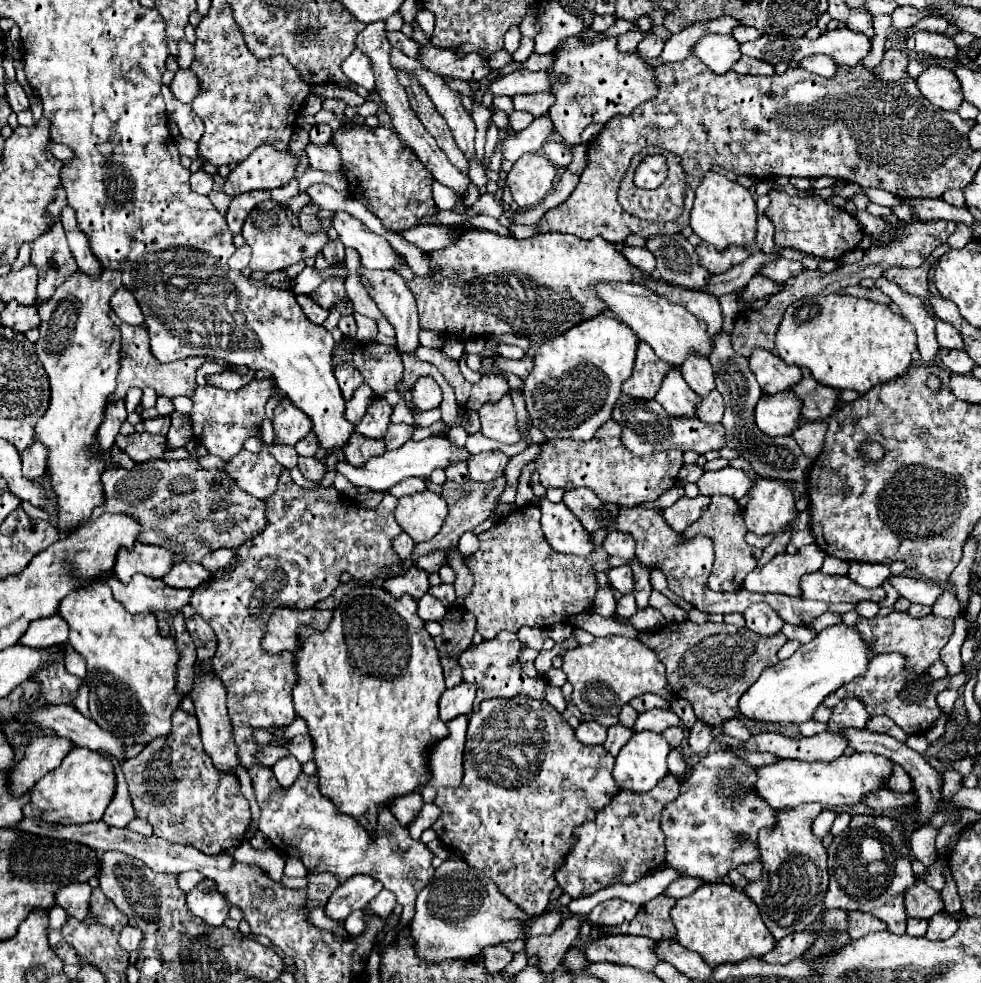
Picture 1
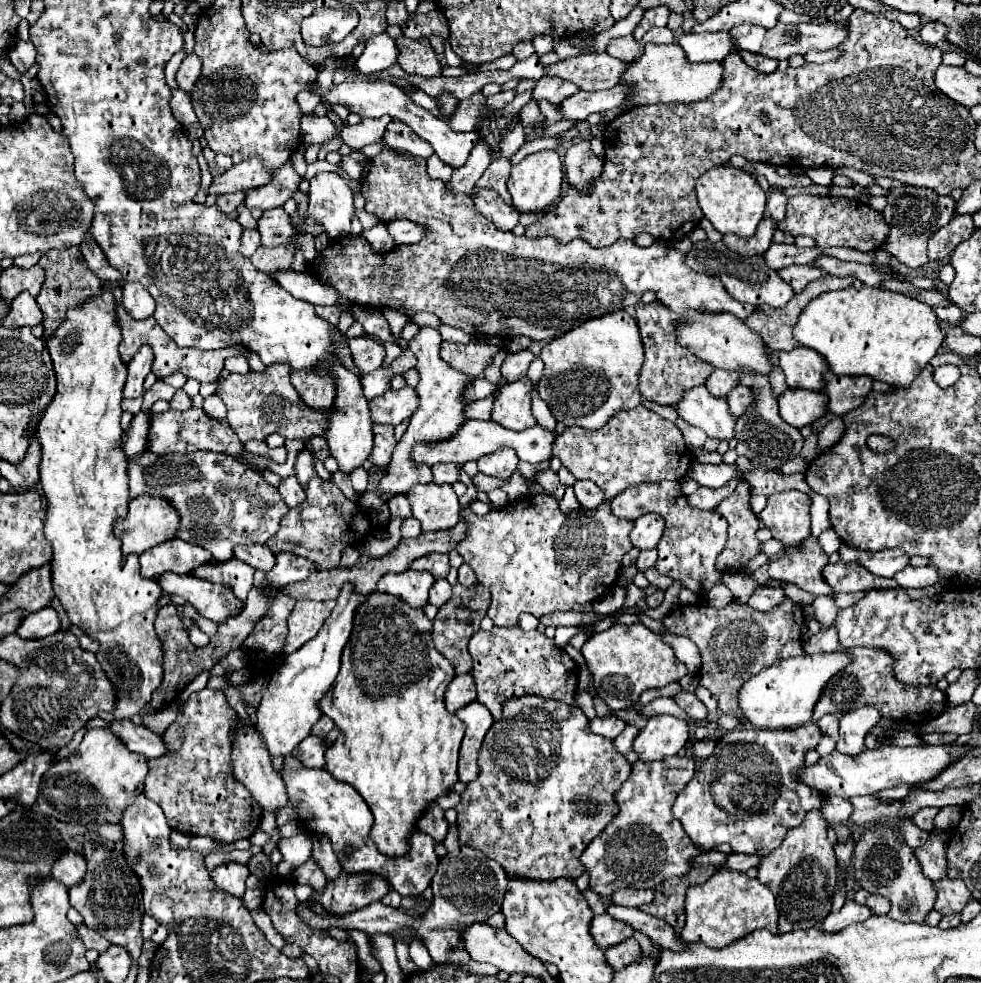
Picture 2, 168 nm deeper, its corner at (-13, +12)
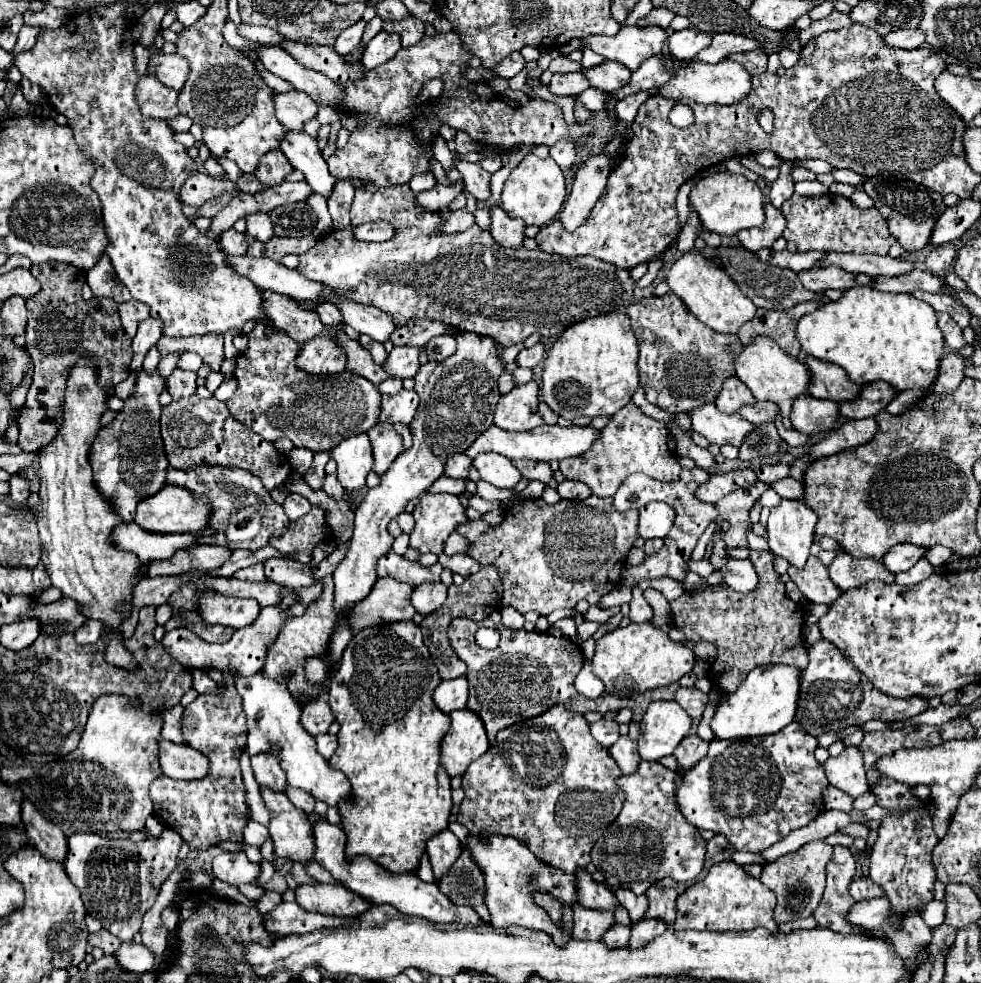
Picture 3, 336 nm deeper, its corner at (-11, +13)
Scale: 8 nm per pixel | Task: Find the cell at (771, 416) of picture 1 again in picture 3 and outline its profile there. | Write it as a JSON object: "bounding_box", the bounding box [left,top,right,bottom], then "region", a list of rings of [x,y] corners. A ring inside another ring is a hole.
{"bounding_box":[791,395,839,435],"region":[[[801,395],[793,403],[791,425],[805,435],[817,435],[833,431],[839,423],[839,403],[815,399],[811,395]]]}

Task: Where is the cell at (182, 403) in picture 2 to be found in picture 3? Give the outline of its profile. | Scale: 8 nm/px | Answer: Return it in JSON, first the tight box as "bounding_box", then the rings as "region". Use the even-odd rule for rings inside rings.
{"bounding_box":[167,369,197,399],"region":[[[173,369],[171,377],[167,379],[167,391],[171,393],[173,399],[193,395],[197,391],[197,373],[195,371],[183,371],[183,369]]]}

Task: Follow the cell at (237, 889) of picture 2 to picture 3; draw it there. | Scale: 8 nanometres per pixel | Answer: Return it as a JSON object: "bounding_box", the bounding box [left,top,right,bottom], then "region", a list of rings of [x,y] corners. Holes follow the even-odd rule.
{"bounding_box":[213,851,261,885],"region":[[[243,851],[239,853],[219,853],[213,859],[213,875],[229,885],[255,883],[261,873],[257,863],[251,863]]]}

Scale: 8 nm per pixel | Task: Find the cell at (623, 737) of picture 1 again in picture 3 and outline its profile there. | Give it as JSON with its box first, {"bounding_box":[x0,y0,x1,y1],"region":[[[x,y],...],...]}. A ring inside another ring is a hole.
{"bounding_box":[609,737,641,775],"region":[[[621,737],[611,749],[609,749],[611,757],[617,761],[619,769],[623,771],[623,775],[629,775],[633,773],[641,759],[639,759],[639,753],[637,753],[637,741],[631,741],[629,737]]]}

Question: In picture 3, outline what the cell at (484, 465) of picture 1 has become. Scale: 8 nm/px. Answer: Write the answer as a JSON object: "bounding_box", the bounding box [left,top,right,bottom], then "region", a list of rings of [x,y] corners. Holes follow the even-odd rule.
{"bounding_box":[473,453,521,489],"region":[[[481,453],[473,459],[473,465],[477,467],[483,481],[487,481],[499,489],[513,489],[521,479],[519,469],[503,455]]]}

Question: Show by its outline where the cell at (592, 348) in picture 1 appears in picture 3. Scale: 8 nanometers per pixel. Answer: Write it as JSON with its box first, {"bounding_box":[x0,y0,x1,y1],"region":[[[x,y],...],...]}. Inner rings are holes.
{"bounding_box":[543,313,639,417],"region":[[[605,313],[583,319],[567,329],[547,353],[543,365],[543,401],[561,417],[615,415],[631,401],[639,385],[637,343],[625,313]]]}

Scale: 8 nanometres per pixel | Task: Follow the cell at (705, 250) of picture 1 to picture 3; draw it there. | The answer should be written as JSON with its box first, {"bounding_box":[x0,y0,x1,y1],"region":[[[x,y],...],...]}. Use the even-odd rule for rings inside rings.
{"bounding_box":[737,203,787,253],"region":[[[765,203],[765,223],[761,227],[755,227],[755,229],[743,229],[737,233],[741,245],[755,253],[759,249],[765,249],[765,247],[771,247],[783,233],[783,229],[787,227],[787,221],[783,217],[783,213],[779,209],[775,209],[771,203]]]}

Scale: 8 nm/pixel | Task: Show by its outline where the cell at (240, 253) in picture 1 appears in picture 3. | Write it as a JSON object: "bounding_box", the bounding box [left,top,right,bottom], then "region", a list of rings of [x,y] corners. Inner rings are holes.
{"bounding_box":[219,229,247,255],"region":[[[235,229],[225,231],[225,233],[219,237],[219,247],[221,247],[223,251],[227,251],[229,255],[245,255],[245,253],[247,253],[245,235],[243,235],[243,233],[237,233]]]}

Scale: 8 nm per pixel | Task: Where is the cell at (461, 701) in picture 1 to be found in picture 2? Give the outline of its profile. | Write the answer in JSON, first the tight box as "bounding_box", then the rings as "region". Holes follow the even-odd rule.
{"bounding_box":[445,674,475,712],"region":[[[471,674],[455,676],[445,692],[445,706],[449,712],[457,712],[459,708],[471,704],[475,700],[475,680]]]}

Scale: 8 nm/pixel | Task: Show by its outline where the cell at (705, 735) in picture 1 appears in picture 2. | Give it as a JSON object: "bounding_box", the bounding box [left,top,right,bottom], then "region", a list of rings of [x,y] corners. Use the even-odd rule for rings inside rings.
{"bounding_box":[691,738,715,758],"region":[[[703,738],[703,740],[697,740],[695,742],[695,750],[691,750],[693,752],[693,756],[697,756],[697,758],[709,758],[711,756],[711,752],[713,752],[713,748],[715,748],[715,740],[711,740],[711,738]]]}

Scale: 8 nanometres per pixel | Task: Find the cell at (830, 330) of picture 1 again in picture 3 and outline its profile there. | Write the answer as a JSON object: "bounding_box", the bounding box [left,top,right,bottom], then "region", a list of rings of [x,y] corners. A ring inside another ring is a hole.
{"bounding_box":[797,287,945,391],"region":[[[851,287],[837,301],[829,301],[817,311],[799,319],[797,339],[805,355],[843,367],[851,381],[859,385],[887,381],[897,391],[933,385],[945,347],[945,339],[937,327],[937,315],[931,305],[915,299],[913,295],[883,293],[873,287]]]}

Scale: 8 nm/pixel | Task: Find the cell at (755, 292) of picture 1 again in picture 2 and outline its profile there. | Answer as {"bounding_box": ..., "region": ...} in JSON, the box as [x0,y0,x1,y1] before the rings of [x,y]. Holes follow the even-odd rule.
{"bounding_box":[777,266,825,292],"region":[[[789,266],[789,268],[777,270],[777,274],[781,280],[785,280],[793,288],[793,292],[801,292],[801,288],[805,288],[811,280],[825,276],[821,270],[813,266]]]}

